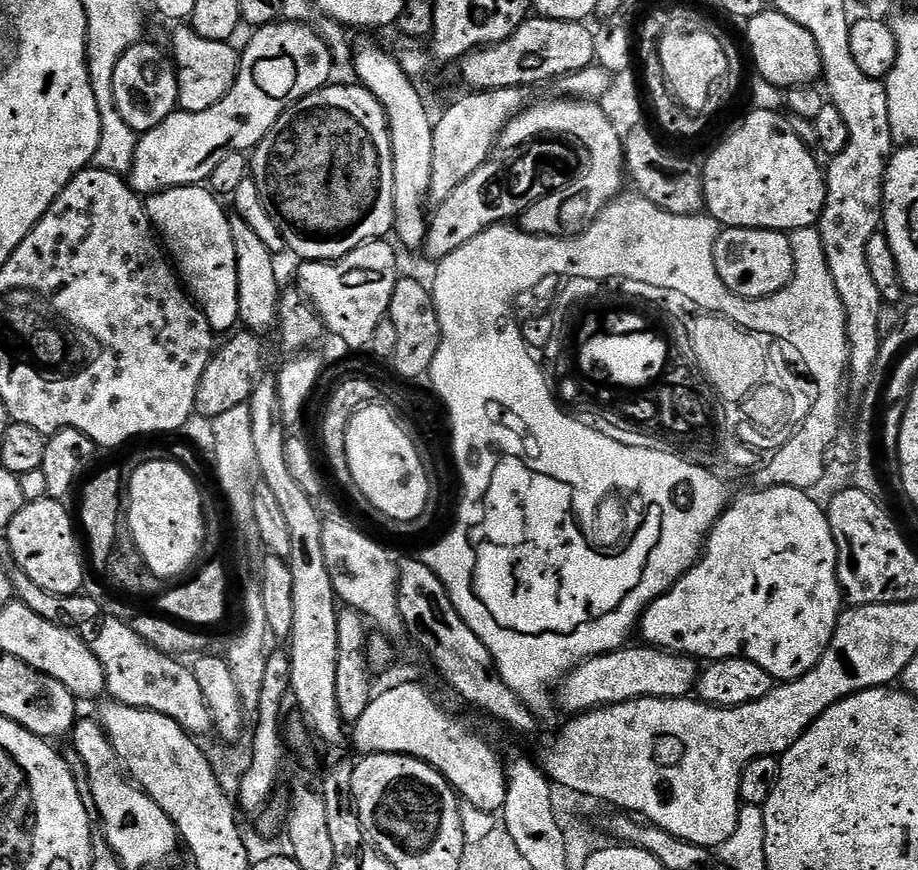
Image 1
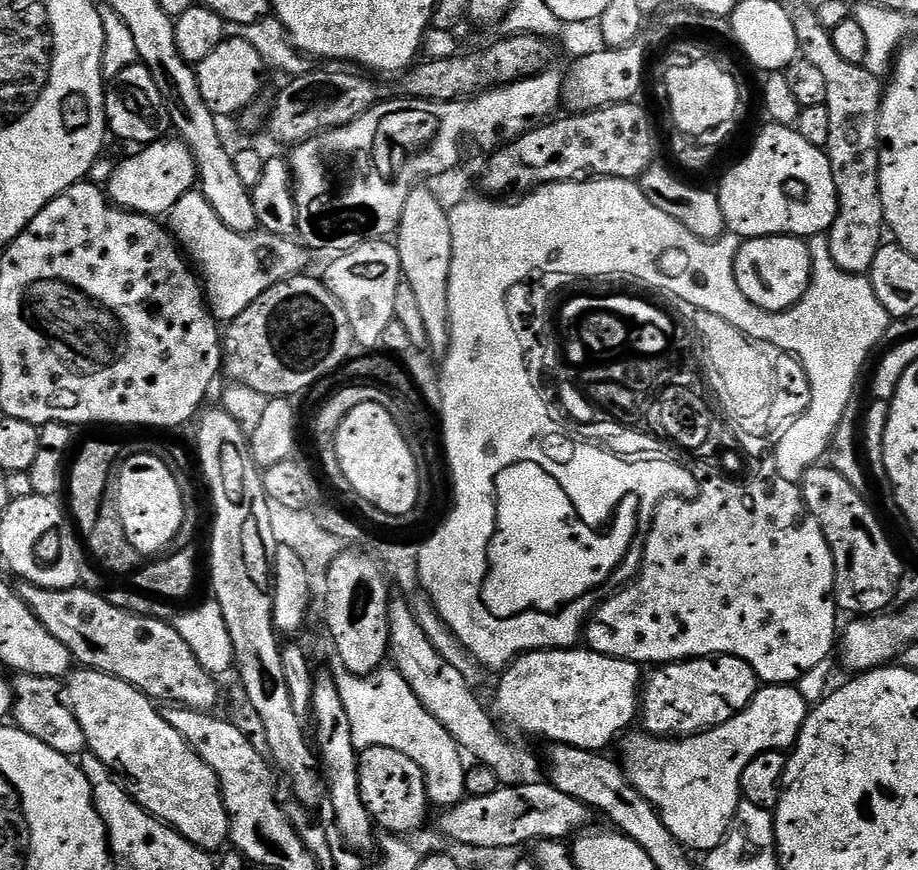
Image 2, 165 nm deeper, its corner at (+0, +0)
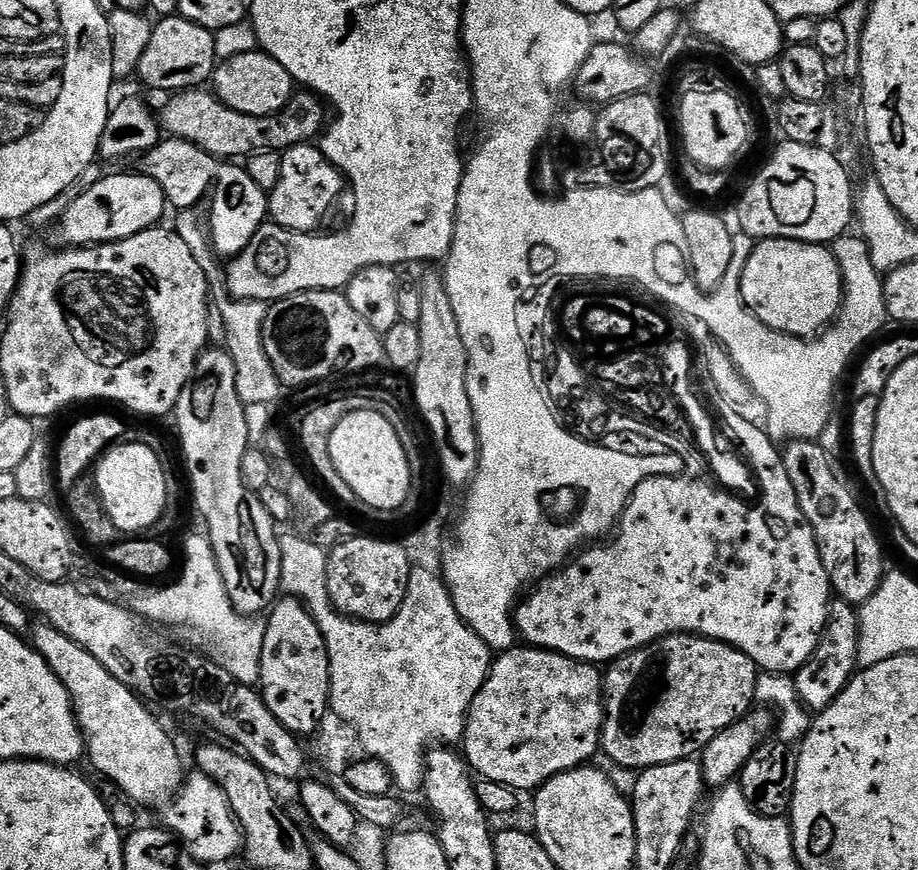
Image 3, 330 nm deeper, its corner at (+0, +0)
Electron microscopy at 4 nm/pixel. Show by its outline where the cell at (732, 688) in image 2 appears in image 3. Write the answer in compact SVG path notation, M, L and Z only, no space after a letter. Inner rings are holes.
M679 632L676 636L663 636L660 640L654 641L653 644L647 644L645 648L639 648L633 652L627 652L625 656L619 656L617 660L611 661L607 665L606 671L602 676L604 729L600 732L600 746L603 755L608 755L620 768L643 770L650 767L658 767L659 764L677 763L680 760L687 760L703 753L704 747L719 732L726 730L730 725L736 723L737 720L742 720L748 715L756 700L757 675L756 663L746 654L742 654L736 648L730 647L729 644L723 644L721 640L708 640L704 636L689 636L687 632Z

